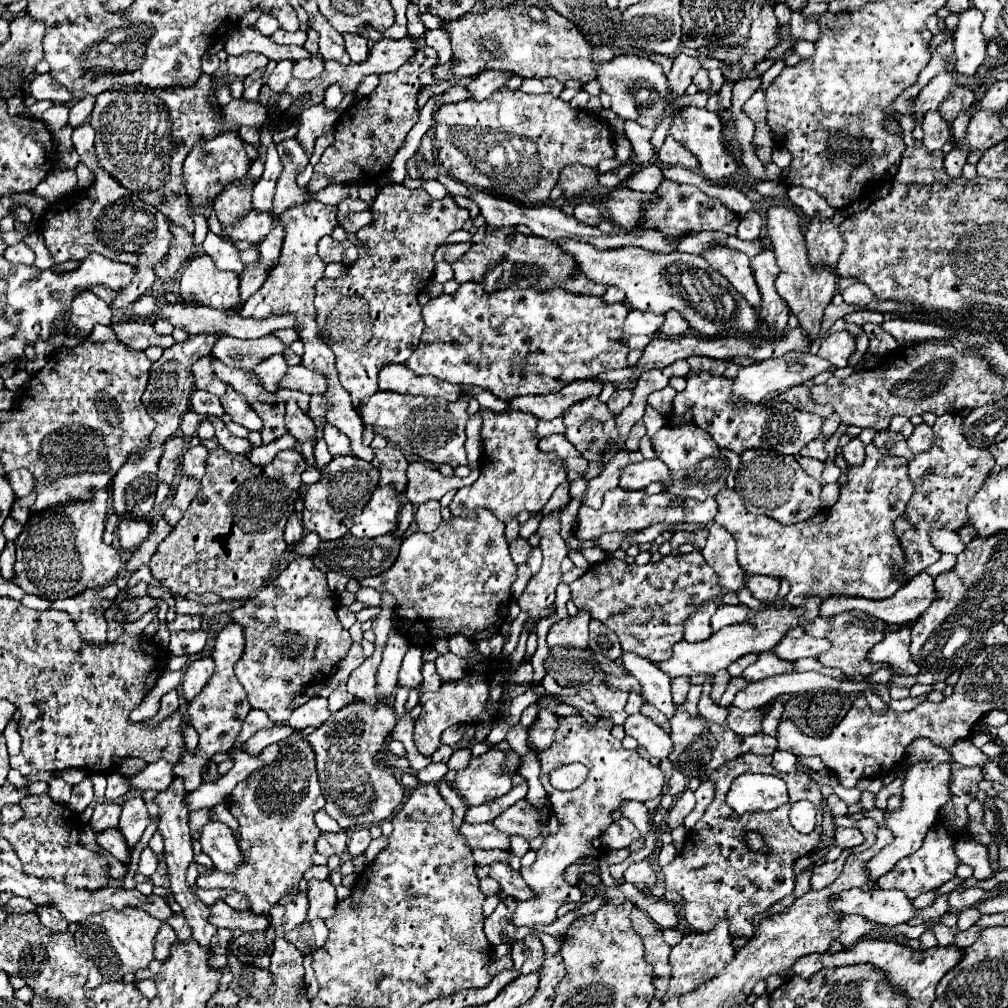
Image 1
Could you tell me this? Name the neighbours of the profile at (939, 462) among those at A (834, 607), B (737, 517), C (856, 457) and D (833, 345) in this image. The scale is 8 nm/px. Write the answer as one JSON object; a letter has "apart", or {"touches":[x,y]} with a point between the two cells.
{"A":{"touches":[913,578]},"B":{"touches":[901,517]},"C":"apart","D":"apart"}

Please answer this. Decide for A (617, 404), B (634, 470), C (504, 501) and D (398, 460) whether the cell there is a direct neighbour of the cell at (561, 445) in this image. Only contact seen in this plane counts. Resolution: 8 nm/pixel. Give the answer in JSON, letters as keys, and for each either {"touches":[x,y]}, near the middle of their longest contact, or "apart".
{"A":"apart","B":"apart","C":{"touches":[550,451]},"D":"apart"}

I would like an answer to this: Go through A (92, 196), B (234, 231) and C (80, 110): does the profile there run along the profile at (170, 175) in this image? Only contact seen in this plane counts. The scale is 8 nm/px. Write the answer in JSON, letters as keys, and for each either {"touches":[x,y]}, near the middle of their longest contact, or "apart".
{"A":{"touches":[119,182]},"B":"apart","C":{"touches":[91,110]}}

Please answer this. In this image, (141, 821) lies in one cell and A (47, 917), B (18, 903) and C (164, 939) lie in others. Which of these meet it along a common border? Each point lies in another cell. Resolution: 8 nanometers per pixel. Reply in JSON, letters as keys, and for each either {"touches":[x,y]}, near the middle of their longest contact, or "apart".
{"A":"apart","B":"apart","C":"apart"}

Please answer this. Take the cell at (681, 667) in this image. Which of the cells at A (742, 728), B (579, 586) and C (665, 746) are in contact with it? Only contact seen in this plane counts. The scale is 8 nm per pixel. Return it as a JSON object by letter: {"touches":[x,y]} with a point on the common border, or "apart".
{"A":"apart","B":{"touches":[671,651]},"C":"apart"}

